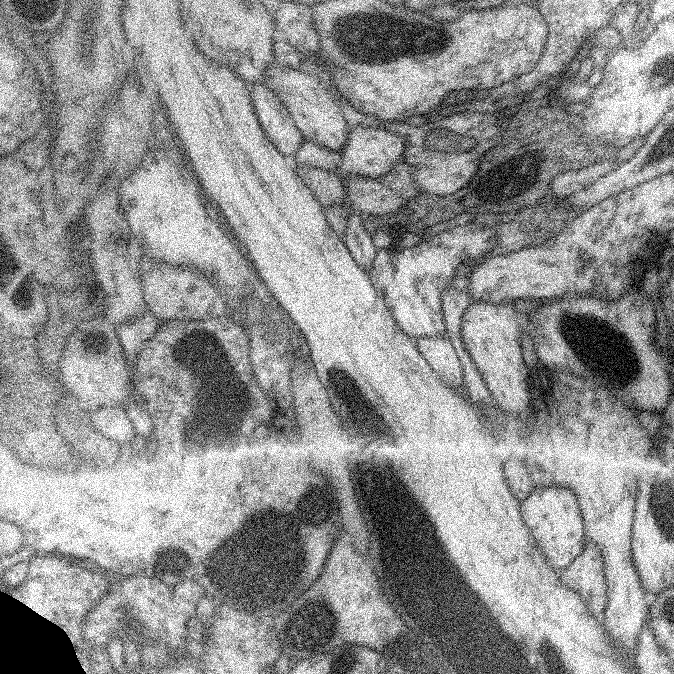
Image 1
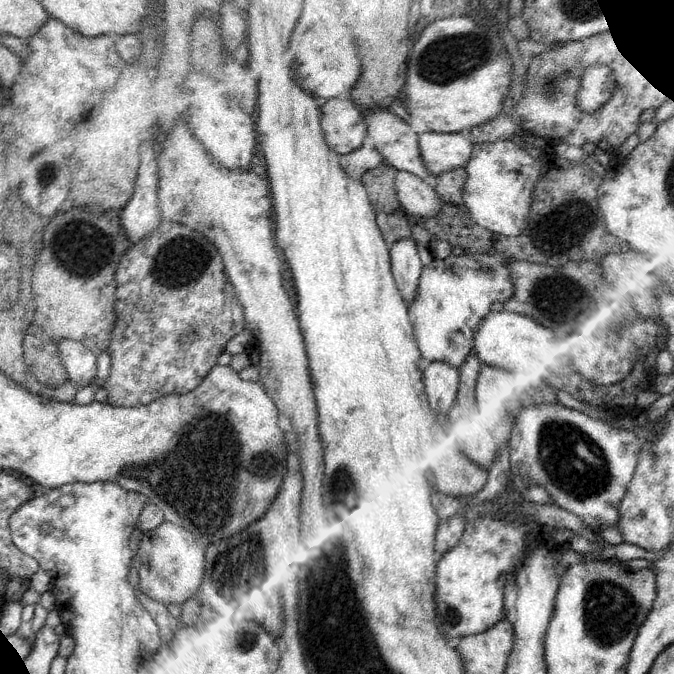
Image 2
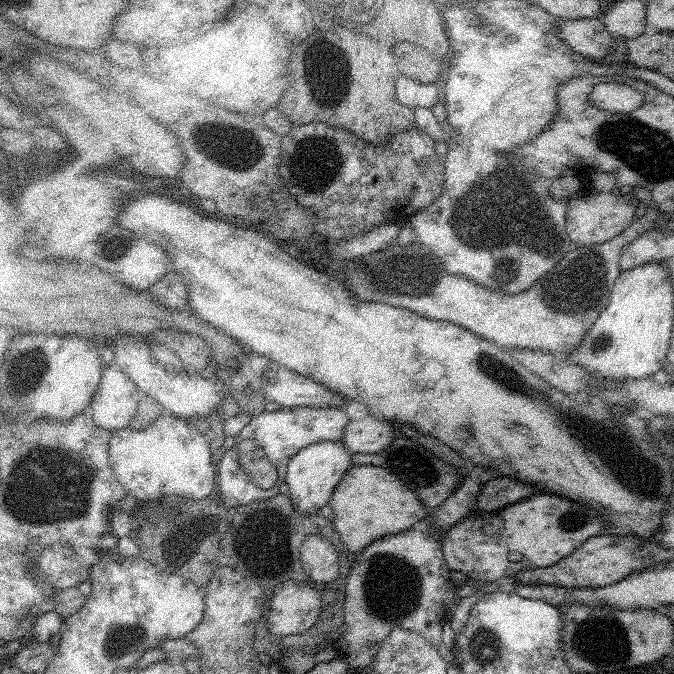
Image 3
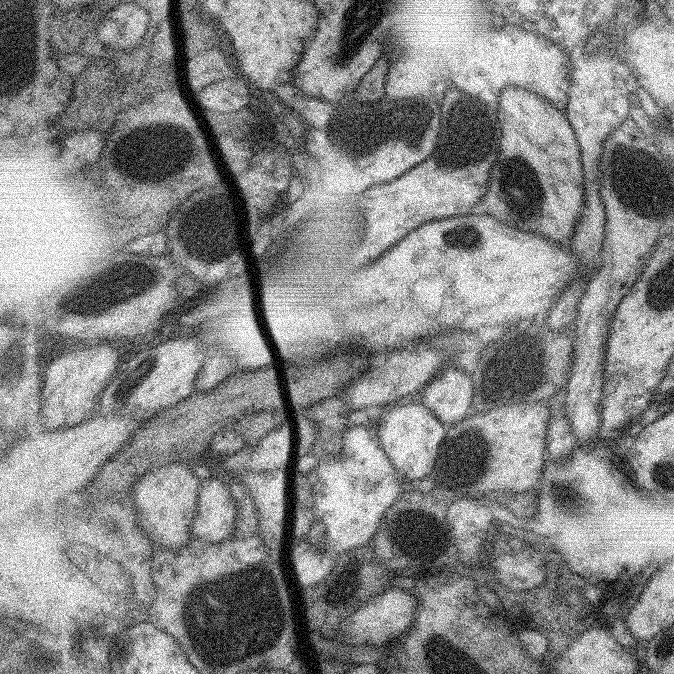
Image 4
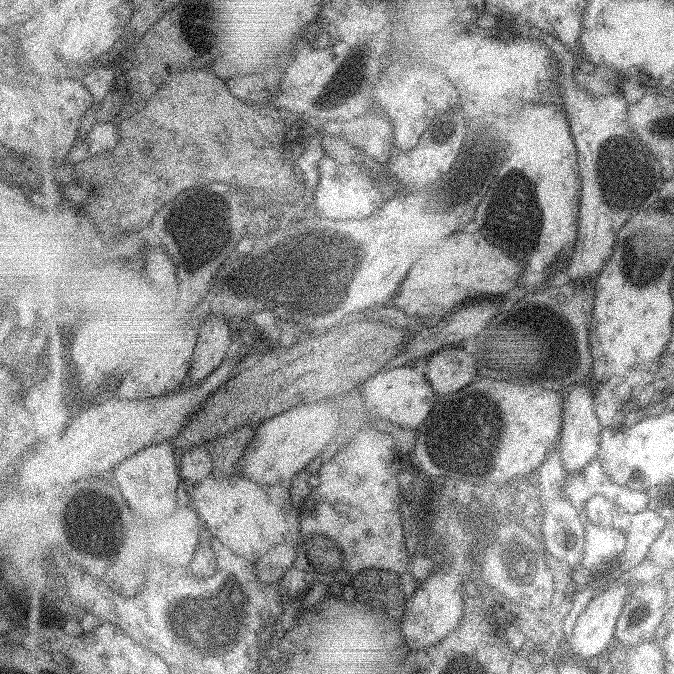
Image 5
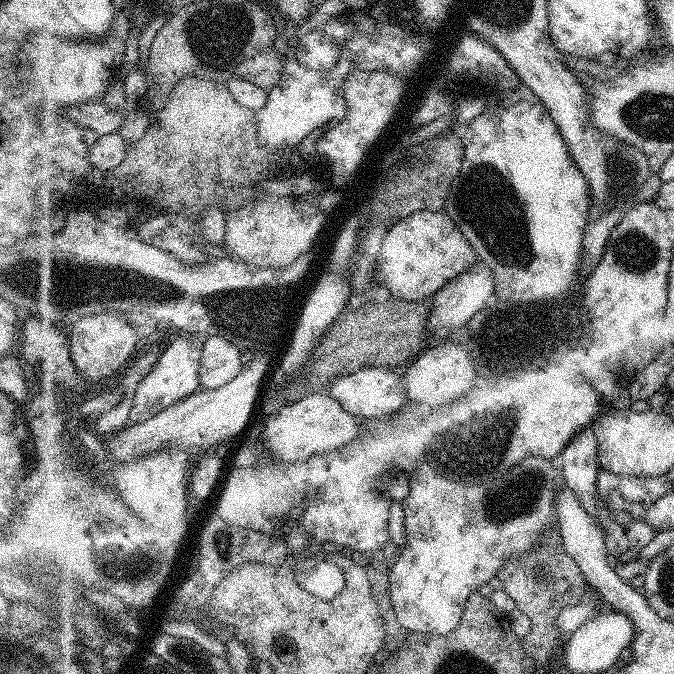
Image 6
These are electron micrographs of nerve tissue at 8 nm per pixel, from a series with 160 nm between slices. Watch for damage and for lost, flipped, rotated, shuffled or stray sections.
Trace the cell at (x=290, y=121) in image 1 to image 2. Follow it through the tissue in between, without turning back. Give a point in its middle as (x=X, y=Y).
(x=345, y=126)

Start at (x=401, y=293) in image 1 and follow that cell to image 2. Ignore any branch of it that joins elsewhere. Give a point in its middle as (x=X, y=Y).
(x=456, y=295)

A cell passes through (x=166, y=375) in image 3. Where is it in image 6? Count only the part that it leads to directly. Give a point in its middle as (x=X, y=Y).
(x=303, y=428)

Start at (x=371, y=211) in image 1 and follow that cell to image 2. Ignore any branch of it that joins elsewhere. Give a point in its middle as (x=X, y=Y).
(x=419, y=197)

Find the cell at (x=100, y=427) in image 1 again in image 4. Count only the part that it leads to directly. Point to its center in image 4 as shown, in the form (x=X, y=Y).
(x=228, y=97)

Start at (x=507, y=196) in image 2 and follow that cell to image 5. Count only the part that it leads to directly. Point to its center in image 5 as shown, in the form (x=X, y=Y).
(x=260, y=525)

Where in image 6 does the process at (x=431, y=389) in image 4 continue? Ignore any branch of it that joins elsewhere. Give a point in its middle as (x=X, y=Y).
(x=446, y=372)

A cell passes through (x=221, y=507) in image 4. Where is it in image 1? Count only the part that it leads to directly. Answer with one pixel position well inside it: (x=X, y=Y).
(x=375, y=153)

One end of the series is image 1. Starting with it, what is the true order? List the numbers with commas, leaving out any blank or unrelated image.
1, 2, 3, 4, 5, 6

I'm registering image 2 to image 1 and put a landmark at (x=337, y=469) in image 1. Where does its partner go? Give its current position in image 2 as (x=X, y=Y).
(x=309, y=439)

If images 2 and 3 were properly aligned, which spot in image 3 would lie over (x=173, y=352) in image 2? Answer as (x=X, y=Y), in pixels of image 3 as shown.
(x=400, y=179)

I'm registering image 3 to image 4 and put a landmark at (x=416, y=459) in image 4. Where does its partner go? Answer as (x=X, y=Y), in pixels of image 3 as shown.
(x=312, y=473)

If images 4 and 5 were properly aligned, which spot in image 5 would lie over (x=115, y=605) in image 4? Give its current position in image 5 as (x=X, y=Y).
(x=90, y=604)

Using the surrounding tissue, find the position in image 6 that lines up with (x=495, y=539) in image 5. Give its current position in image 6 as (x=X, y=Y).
(x=498, y=532)

